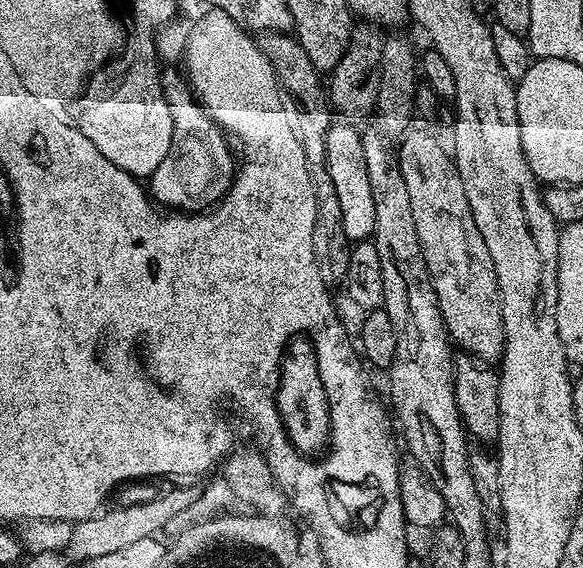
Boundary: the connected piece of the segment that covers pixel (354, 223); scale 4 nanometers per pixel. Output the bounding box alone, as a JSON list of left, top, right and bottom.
[326,120,374,244]

